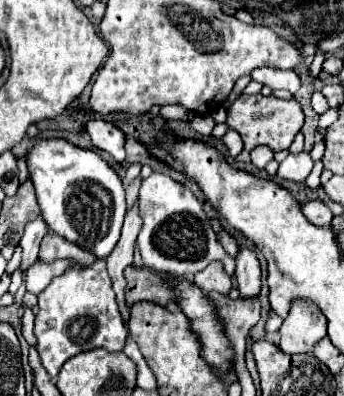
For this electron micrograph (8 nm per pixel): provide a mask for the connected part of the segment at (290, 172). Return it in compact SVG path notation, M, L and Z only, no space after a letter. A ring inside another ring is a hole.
M302 151L298 155L288 155L280 163L276 175L282 179L290 179L290 181L304 181L310 171L312 171L312 157L310 153Z

